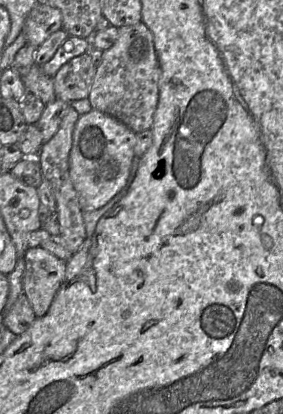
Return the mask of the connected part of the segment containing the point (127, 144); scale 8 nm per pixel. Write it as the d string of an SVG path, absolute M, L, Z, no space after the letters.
M92 109L79 115L69 155L69 173L83 211L107 204L126 185L135 156L137 135L116 118Z

